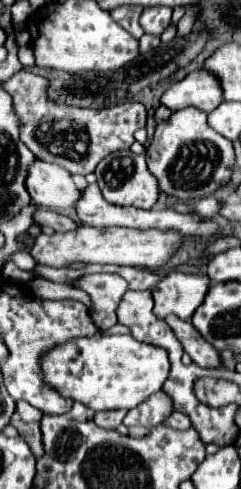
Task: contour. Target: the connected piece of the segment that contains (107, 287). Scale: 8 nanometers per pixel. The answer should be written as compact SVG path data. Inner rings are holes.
M85 275L73 281L75 289L91 297L91 319L99 331L107 331L117 323L117 307L127 291L127 281L119 275Z

